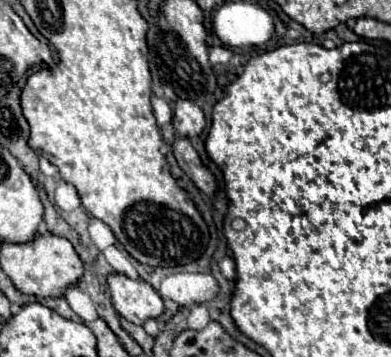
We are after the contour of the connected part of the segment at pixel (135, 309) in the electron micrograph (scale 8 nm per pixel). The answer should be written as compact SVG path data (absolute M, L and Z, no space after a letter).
M112 272L108 274L108 288L114 308L120 312L120 316L134 324L144 324L148 318L158 318L164 310L160 294L142 278L134 280Z

